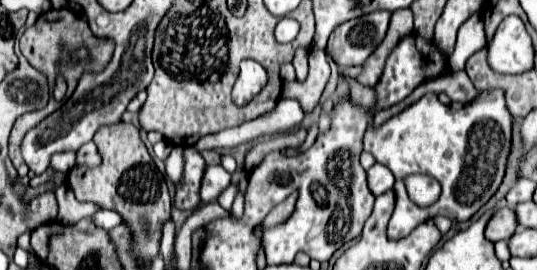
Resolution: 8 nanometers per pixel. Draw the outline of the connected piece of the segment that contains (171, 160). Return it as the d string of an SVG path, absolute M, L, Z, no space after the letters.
M173 148L171 156L169 156L167 162L165 162L165 166L167 166L167 176L169 176L175 184L179 184L179 180L181 180L181 160L183 160L183 148Z

